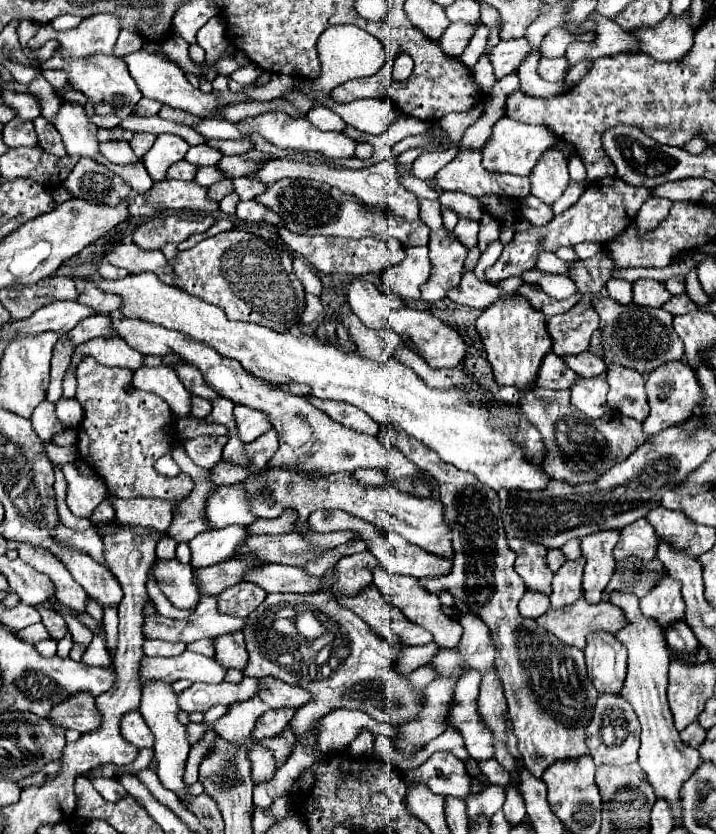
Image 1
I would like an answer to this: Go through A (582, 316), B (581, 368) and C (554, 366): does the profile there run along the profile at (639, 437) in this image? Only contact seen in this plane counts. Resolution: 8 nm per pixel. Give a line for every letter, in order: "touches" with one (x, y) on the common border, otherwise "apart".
A: apart
B: apart
C: touches (553, 389)

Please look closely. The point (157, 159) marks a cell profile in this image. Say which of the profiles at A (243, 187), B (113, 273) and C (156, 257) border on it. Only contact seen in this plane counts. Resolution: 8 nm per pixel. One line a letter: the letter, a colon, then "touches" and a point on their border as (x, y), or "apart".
A: apart
B: apart
C: apart

